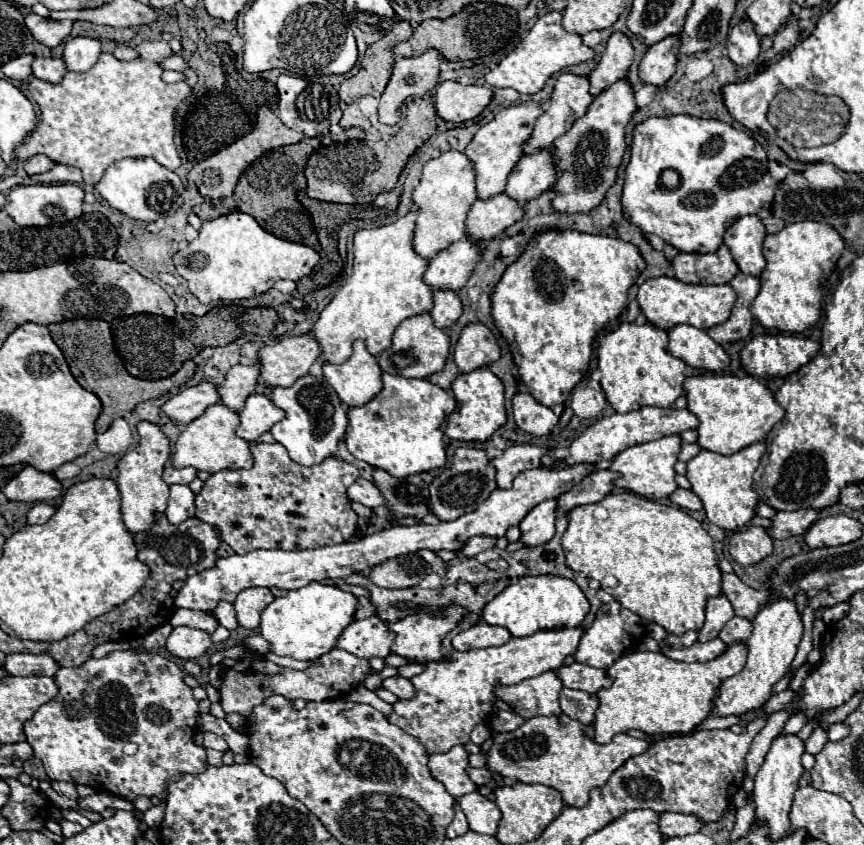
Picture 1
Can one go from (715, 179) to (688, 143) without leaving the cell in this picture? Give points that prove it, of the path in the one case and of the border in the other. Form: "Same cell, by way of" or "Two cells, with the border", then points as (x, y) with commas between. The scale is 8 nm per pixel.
Same cell, by way of (692, 166)

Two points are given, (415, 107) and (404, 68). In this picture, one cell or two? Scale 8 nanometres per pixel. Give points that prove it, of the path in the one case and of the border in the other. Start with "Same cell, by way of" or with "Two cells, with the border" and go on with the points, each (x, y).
Two cells, with the border (402, 122), (405, 101), (407, 101), (409, 97), (414, 97), (417, 95), (428, 96)

